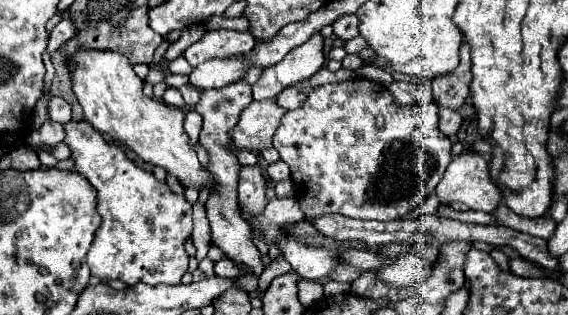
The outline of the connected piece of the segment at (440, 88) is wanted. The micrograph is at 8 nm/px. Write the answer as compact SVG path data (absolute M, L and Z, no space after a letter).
M463 42L461 44L461 62L453 70L453 74L445 74L445 78L433 78L433 100L439 106L457 110L469 96L471 80L473 80L473 74L471 74L469 44Z

